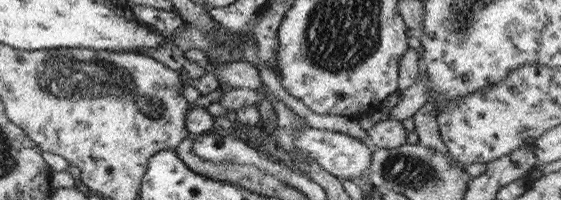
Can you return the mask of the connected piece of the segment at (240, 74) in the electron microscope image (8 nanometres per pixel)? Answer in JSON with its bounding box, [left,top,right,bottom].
[215,61,262,90]

